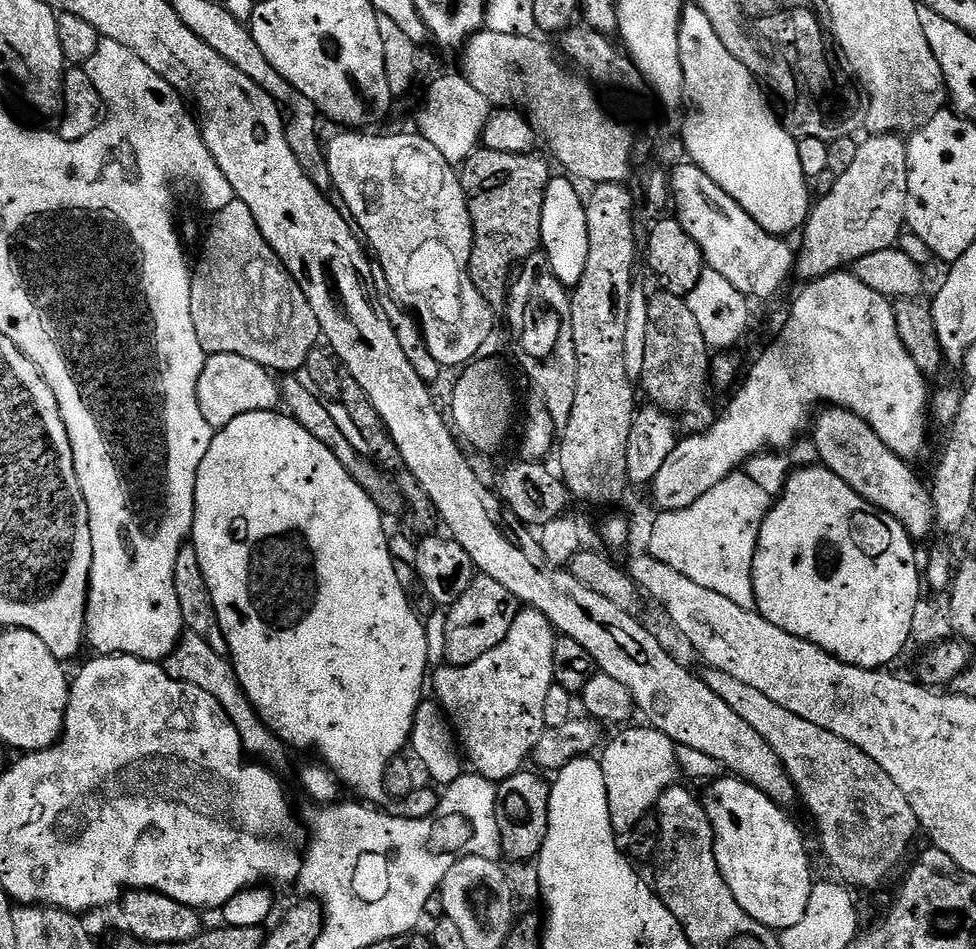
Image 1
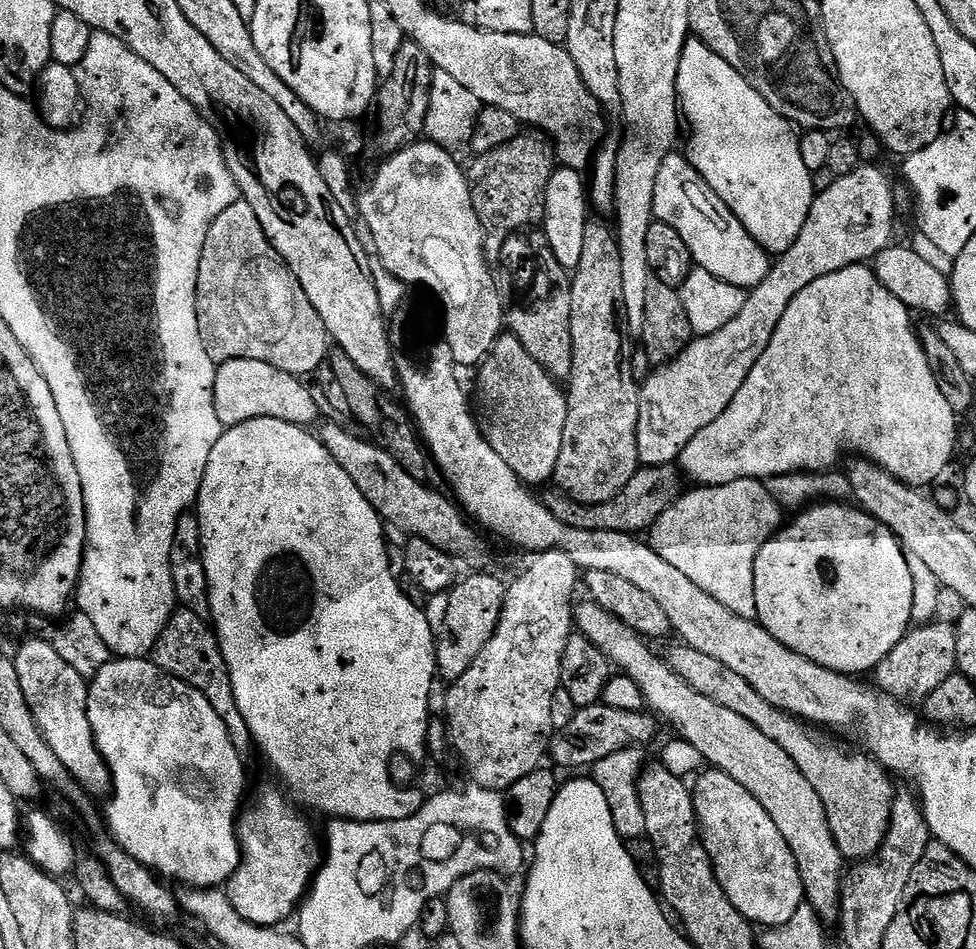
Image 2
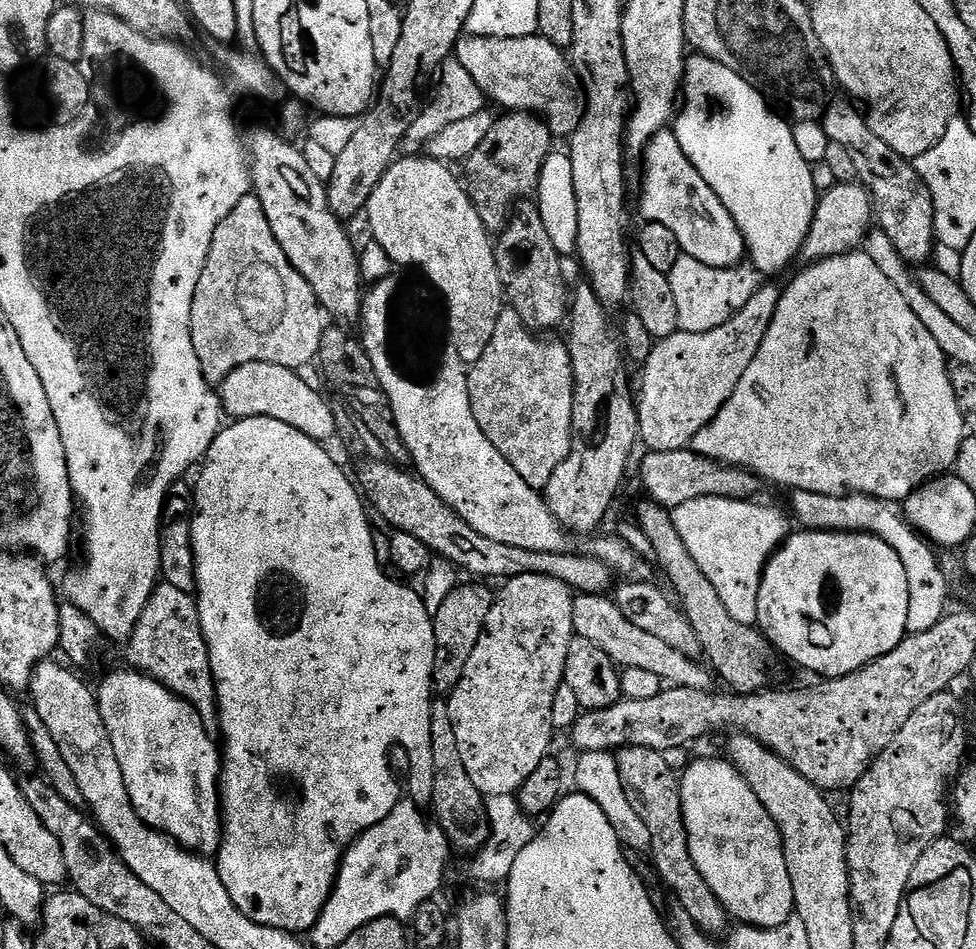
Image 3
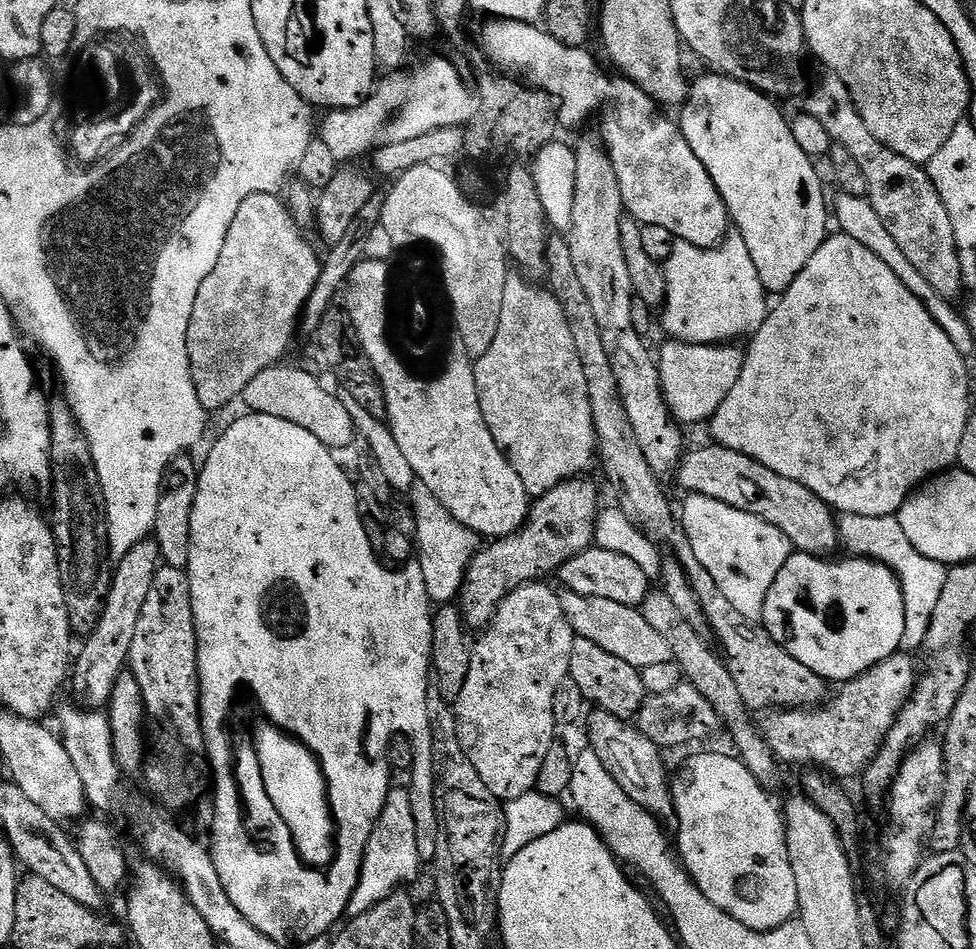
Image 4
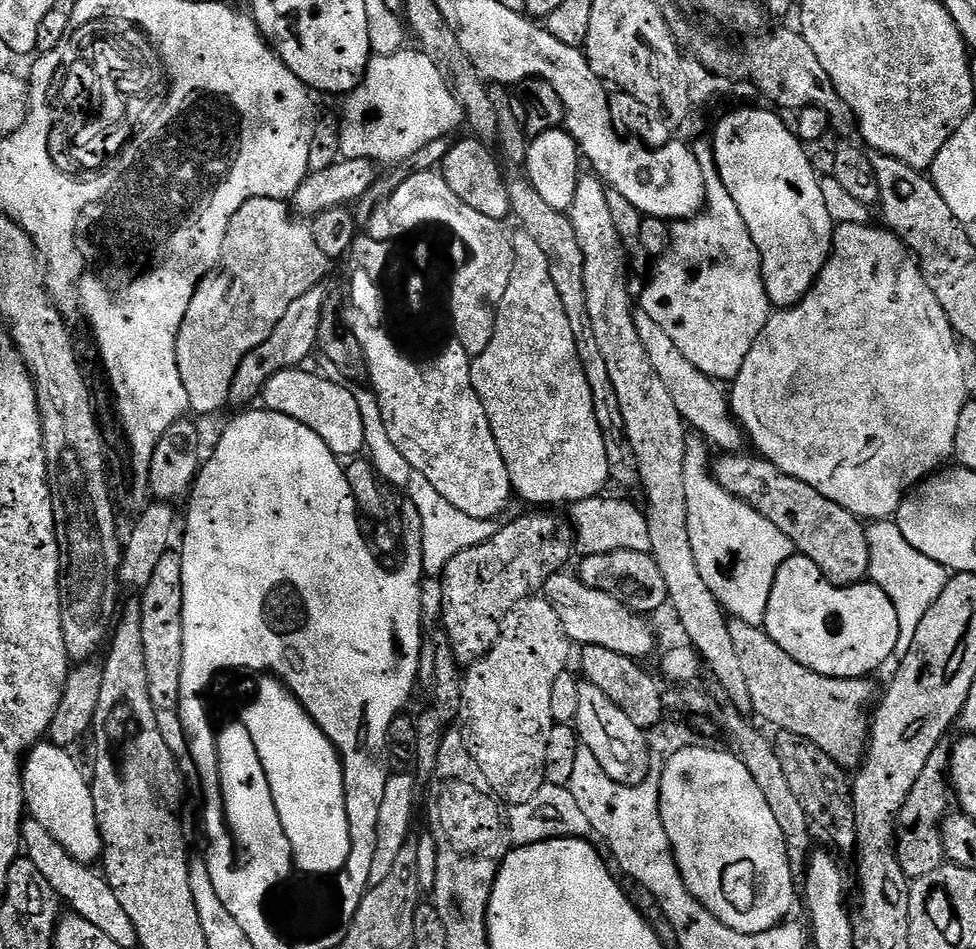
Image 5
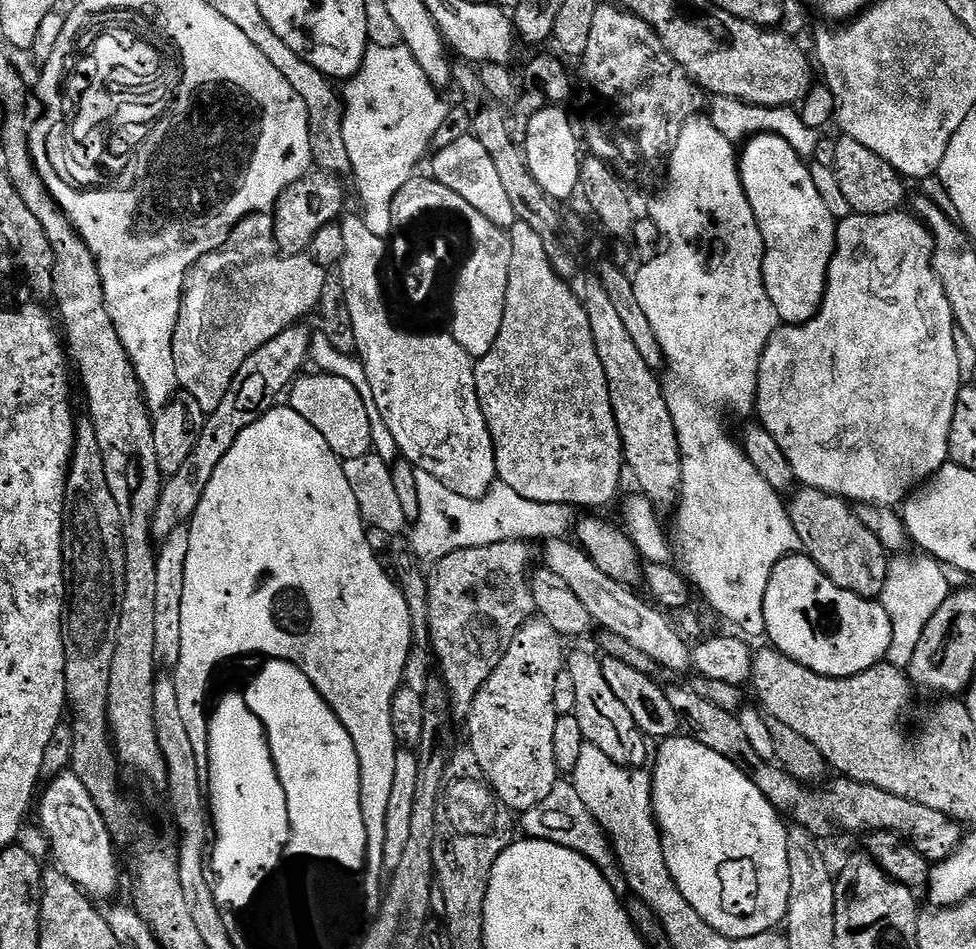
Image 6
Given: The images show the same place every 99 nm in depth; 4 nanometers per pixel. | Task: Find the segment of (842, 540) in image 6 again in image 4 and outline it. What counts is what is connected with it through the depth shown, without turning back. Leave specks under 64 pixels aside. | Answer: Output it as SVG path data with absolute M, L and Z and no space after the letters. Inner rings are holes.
M708 442L705 448L685 451L680 467L674 473L674 480L685 488L685 493L714 498L734 510L762 518L770 522L770 526L778 526L778 530L790 538L796 552L828 558L833 555L831 552L835 548L841 547L840 531L836 529L837 517L833 509L822 502L822 498L818 498L818 494L806 490L802 482L794 482L794 478L782 478L782 474L774 474L774 470L762 466L762 462L746 454L738 454L738 450Z

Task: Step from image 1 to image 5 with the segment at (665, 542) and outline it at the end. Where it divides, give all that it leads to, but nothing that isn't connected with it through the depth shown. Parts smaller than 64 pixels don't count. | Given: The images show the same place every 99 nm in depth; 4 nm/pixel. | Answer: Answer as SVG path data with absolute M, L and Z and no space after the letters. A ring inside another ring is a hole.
M689 435L688 445L686 446L686 458L684 459L684 469L686 470L686 510L688 511L688 525L690 526L690 546L694 546L694 562L698 562L698 570L702 570L702 578L705 580L706 586L710 586L714 598L724 607L724 611L729 617L741 620L747 624L760 626L763 625L764 619L766 618L766 606L770 602L770 590L774 586L774 578L778 574L782 562L786 562L794 555L794 549L790 538L786 538L786 534L782 534L782 530L778 530L778 526L774 526L774 522L767 520L758 509L752 507L752 505L746 503L744 500L739 500L737 496L730 494L720 485L720 481L710 471L708 452L710 453L709 445L699 435Z

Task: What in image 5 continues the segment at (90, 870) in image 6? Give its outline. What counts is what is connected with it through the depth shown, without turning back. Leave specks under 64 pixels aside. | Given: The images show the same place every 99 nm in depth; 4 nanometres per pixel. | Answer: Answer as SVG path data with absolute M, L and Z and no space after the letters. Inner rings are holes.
M41 742L28 753L24 770L24 803L31 819L42 822L62 846L66 846L78 862L92 866L101 859L104 843L94 814L92 785L86 772L71 756L68 748L59 748L51 742Z

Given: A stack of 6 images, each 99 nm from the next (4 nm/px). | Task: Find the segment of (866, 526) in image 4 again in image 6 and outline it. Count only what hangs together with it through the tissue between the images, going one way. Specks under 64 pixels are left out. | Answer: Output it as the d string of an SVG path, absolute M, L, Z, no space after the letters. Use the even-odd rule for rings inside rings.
M916 554L913 560L900 559L904 558L896 558L889 563L886 586L878 599L883 604L886 614L890 614L892 627L887 663L906 670L914 658L914 650L918 650L918 641L922 638L922 630L926 630L926 622L930 622L938 606L946 602L950 586L946 582L944 568L931 556Z

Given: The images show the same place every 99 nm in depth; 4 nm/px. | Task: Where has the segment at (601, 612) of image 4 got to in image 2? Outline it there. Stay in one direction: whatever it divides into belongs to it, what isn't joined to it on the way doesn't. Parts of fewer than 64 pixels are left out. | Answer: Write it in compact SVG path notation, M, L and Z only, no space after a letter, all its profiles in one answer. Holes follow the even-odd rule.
M687 646L679 647L666 656L666 663L672 668L674 674L686 681L694 690L698 690L698 694L706 694L710 702L718 702L718 706L726 706L734 710L734 714L742 714L742 718L754 722L754 726L758 726L758 730L762 730L766 738L774 738L774 742L778 742L778 746L782 746L782 750L786 750L786 754L794 758L798 770L802 770L802 774L810 778L810 786L814 786L818 798L822 798L822 806L826 806L826 818L830 822L834 842L838 842L838 850L844 855L845 861L859 862L870 859L884 845L890 826L892 801L895 800L897 794L897 789L892 788L893 777L888 769L883 768L867 751L847 752L842 745L835 744L834 741L827 740L824 736L819 736L816 733L819 731L815 727L809 726L805 721L791 716L789 712L783 712L782 709L766 702L766 698L762 698L762 694L758 694L758 690L754 690L754 686L750 686L746 678L734 674L730 666L722 666L718 658L710 658L710 654L702 654L702 650L694 650Z

